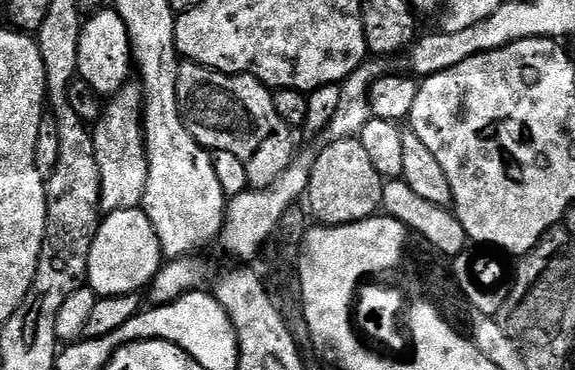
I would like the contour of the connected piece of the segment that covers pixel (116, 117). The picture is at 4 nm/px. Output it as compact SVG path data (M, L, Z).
M140 82L123 84L104 104L101 118L91 127L101 178L101 209L110 215L144 204L149 158L145 152L145 90Z

